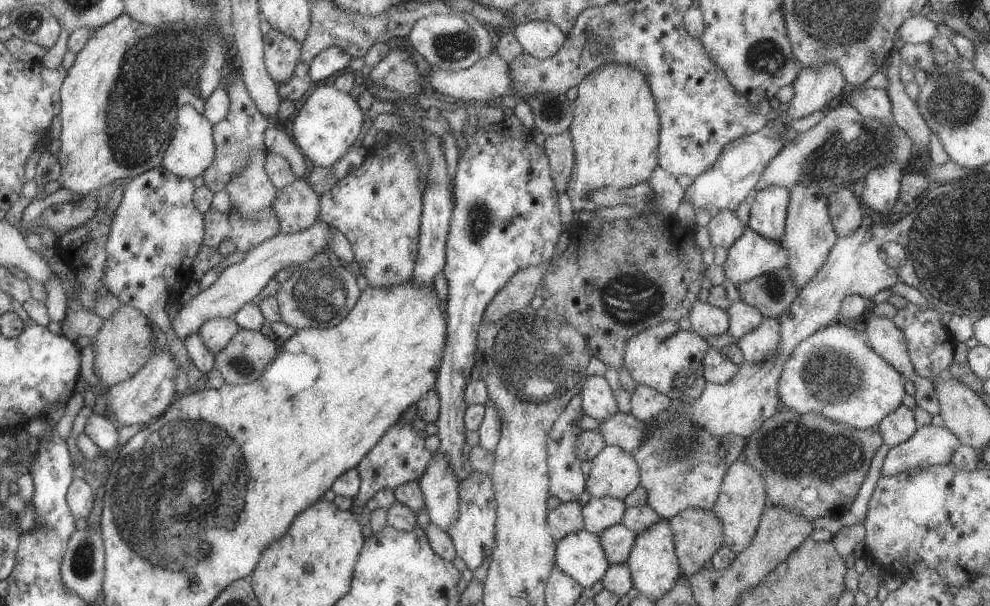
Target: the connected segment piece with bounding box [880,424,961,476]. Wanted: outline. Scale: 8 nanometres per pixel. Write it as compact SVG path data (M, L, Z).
M917 427L911 438L889 448L880 468L881 476L895 476L912 468L941 466L951 460L959 438L947 427Z

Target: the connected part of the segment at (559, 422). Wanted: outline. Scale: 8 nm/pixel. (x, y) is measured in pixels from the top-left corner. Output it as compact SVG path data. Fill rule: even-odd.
M577 393L567 403L567 406L560 412L557 420L553 421L550 431L548 432L547 443L547 476L548 491L551 496L558 498L561 503L577 501L577 498L585 488L584 476L580 467L580 460L576 457L575 445L576 438L581 430L578 420L584 412L580 405L580 394Z

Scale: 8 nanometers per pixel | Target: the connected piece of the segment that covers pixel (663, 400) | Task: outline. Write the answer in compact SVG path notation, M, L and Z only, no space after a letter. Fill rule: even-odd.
M638 384L629 395L630 413L642 423L659 415L672 400L647 385Z

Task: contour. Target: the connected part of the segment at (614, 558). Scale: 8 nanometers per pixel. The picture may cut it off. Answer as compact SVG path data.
M621 524L599 531L597 538L609 565L625 563L636 534Z

